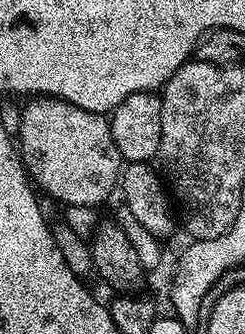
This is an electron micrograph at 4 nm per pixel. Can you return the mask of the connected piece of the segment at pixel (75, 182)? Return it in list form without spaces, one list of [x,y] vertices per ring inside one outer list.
[[[37,96],[23,106],[18,152],[29,178],[41,194],[49,193],[61,206],[100,207],[121,180],[122,158],[112,138],[109,118],[74,107],[61,97]]]

